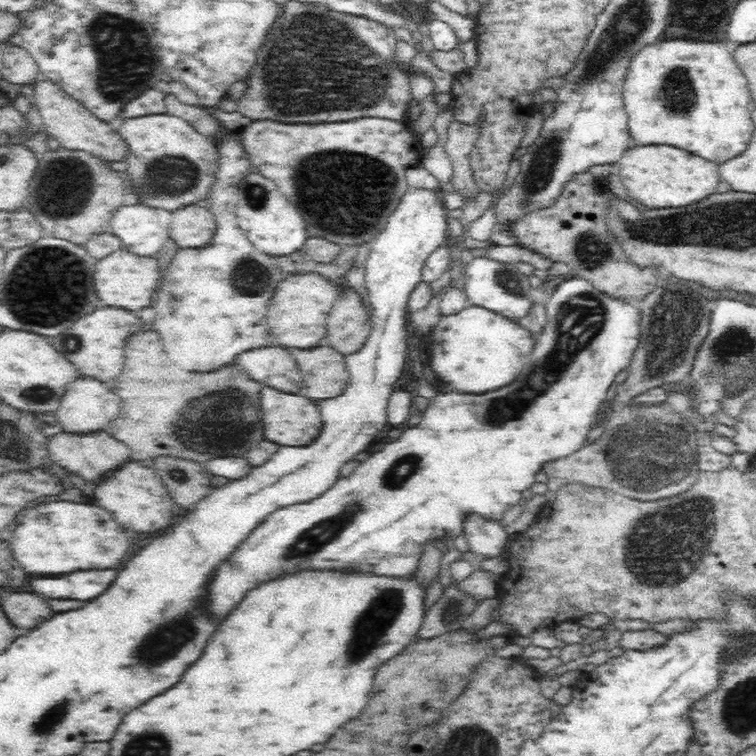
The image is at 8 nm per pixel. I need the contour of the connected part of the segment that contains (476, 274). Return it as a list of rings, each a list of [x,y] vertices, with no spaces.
[[[486,256],[476,257],[464,265],[463,289],[472,305],[500,312],[508,317],[525,316],[530,308],[530,281],[516,262],[502,262]]]

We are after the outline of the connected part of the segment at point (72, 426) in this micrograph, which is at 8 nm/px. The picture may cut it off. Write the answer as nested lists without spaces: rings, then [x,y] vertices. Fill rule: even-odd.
[[[80,376],[59,399],[59,406],[50,413],[49,420],[62,428],[64,434],[88,437],[90,434],[104,433],[106,426],[118,418],[118,412],[120,400],[116,394],[112,394],[102,382]]]

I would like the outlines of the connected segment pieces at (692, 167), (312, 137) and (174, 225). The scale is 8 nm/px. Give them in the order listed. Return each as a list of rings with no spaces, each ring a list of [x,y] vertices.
[[[636,144],[618,161],[629,196],[644,209],[680,208],[716,193],[718,166],[710,159],[670,144]]]
[[[368,117],[314,126],[290,126],[271,120],[252,121],[238,133],[238,139],[246,151],[246,158],[250,159],[252,169],[273,180],[278,190],[296,204],[296,210],[300,210],[304,223],[308,224],[308,234],[326,238],[337,245],[359,246],[379,236],[379,232],[386,227],[390,213],[398,206],[400,196],[409,187],[404,173],[407,168],[419,163],[423,148],[420,137],[410,131],[407,122]]]
[[[187,206],[171,214],[170,236],[177,248],[200,248],[214,236],[215,220],[200,206]]]

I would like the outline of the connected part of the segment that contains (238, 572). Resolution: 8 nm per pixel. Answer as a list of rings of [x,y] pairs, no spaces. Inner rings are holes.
[[[573,277],[559,284],[551,294],[549,301],[545,304],[546,322],[542,326],[541,332],[535,336],[536,348],[529,360],[529,365],[522,372],[522,378],[512,382],[510,386],[504,386],[500,390],[492,390],[488,394],[440,394],[429,399],[429,404],[421,413],[420,419],[407,426],[406,430],[400,434],[395,441],[384,444],[384,448],[376,454],[372,454],[366,462],[362,462],[358,468],[353,470],[349,477],[339,478],[328,492],[323,493],[319,498],[304,504],[287,506],[277,510],[272,516],[268,517],[238,548],[234,564],[225,566],[217,574],[216,581],[213,582],[213,608],[220,620],[244,598],[247,590],[258,586],[258,582],[276,578],[280,574],[286,574],[290,570],[304,570],[306,566],[314,566],[318,570],[326,570],[326,566],[370,566],[370,570],[376,570],[382,575],[406,575],[407,572],[417,568],[420,559],[420,546],[422,542],[430,538],[442,537],[453,539],[462,534],[462,514],[464,512],[475,512],[487,520],[498,521],[506,518],[506,511],[513,506],[519,505],[522,501],[522,492],[528,490],[533,485],[534,475],[542,469],[548,462],[554,462],[580,451],[587,443],[587,436],[591,428],[598,424],[600,414],[604,414],[606,407],[606,394],[610,386],[616,382],[616,376],[622,374],[624,370],[629,370],[634,355],[641,343],[641,307],[636,308],[634,304],[626,302],[626,298],[616,298],[594,288],[589,280],[580,277]]]

